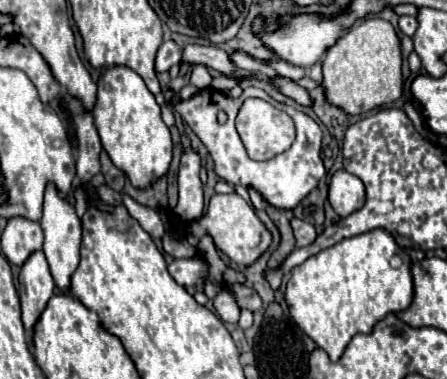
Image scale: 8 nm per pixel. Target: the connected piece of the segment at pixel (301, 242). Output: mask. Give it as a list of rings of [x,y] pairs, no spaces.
[[[294,217],[292,219],[292,229],[294,229],[294,235],[296,235],[296,245],[298,247],[308,247],[308,245],[312,245],[312,241],[316,241],[314,225]]]

